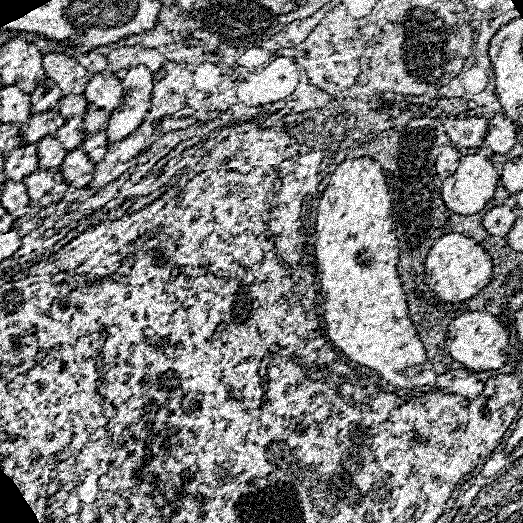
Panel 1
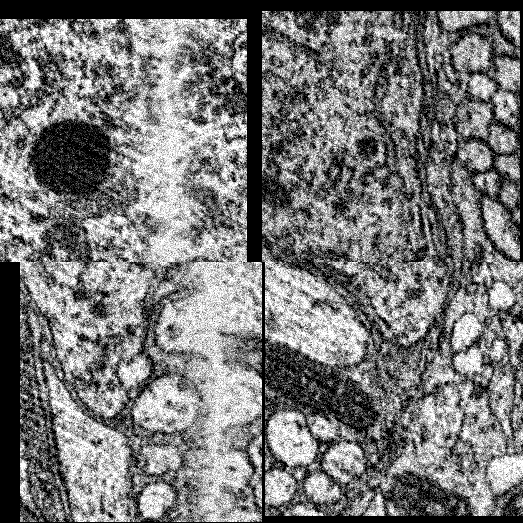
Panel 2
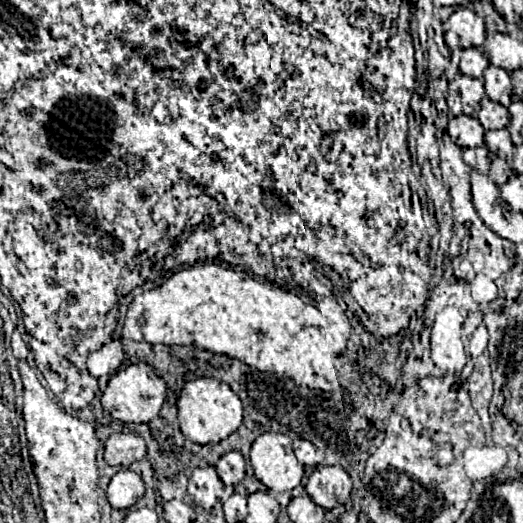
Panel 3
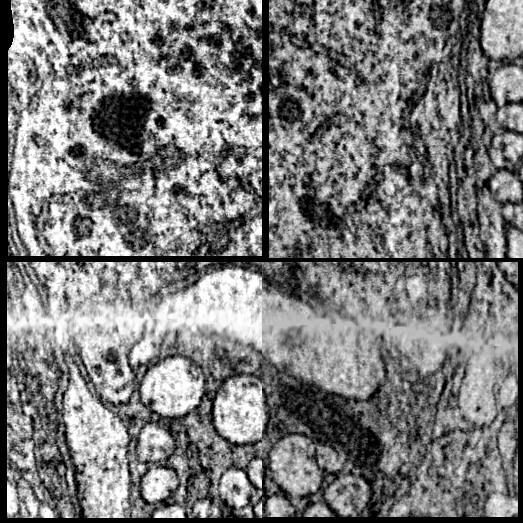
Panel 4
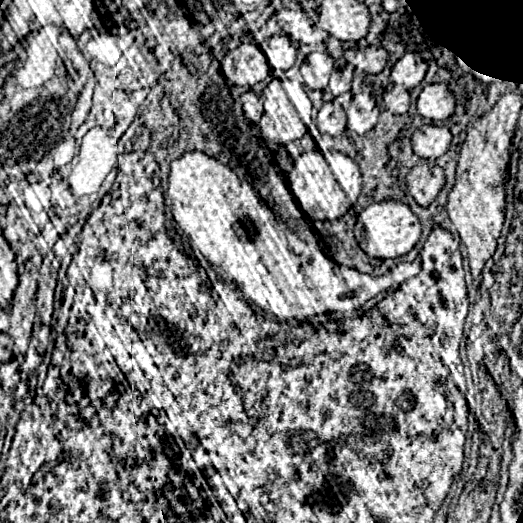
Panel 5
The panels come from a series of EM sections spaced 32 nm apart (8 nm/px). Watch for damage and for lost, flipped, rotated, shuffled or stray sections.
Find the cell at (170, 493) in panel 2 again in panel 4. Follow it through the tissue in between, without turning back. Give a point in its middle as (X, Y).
(159, 485)

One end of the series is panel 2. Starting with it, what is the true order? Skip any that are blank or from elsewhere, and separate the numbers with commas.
2, 3, 1, 4, 5

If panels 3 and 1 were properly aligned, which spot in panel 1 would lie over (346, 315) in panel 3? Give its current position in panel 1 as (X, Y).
(335, 171)

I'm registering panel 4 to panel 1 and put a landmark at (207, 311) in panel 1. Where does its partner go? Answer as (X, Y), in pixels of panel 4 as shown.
(326, 178)

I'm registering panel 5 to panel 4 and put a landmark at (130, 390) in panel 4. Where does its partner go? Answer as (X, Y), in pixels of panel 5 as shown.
(428, 239)

